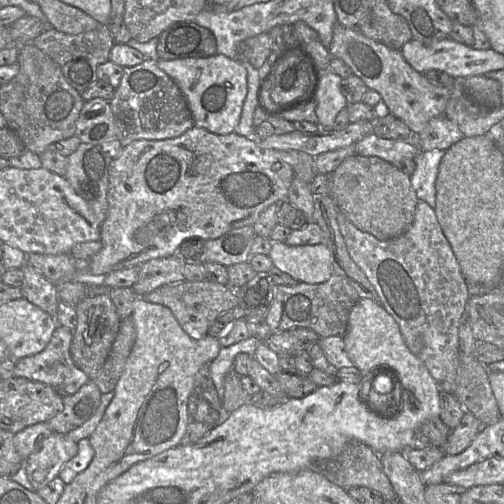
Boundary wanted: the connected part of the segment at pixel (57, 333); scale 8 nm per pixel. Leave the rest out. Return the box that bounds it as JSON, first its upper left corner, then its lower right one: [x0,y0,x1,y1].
[14,325,90,397]

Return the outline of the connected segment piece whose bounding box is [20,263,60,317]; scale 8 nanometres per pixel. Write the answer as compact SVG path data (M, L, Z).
M25 263L21 270L24 276L20 288L23 298L55 317L60 302L58 286L52 284L43 274L28 263Z

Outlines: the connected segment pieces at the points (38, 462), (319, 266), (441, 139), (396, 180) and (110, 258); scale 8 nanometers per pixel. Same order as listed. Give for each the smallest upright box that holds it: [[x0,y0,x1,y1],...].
[[24,432,78,491],[268,242,333,284],[414,115,463,152],[330,154,418,240],[85,127,295,275]]

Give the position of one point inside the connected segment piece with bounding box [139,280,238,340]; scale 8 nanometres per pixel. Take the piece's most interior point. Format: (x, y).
(195, 305)

